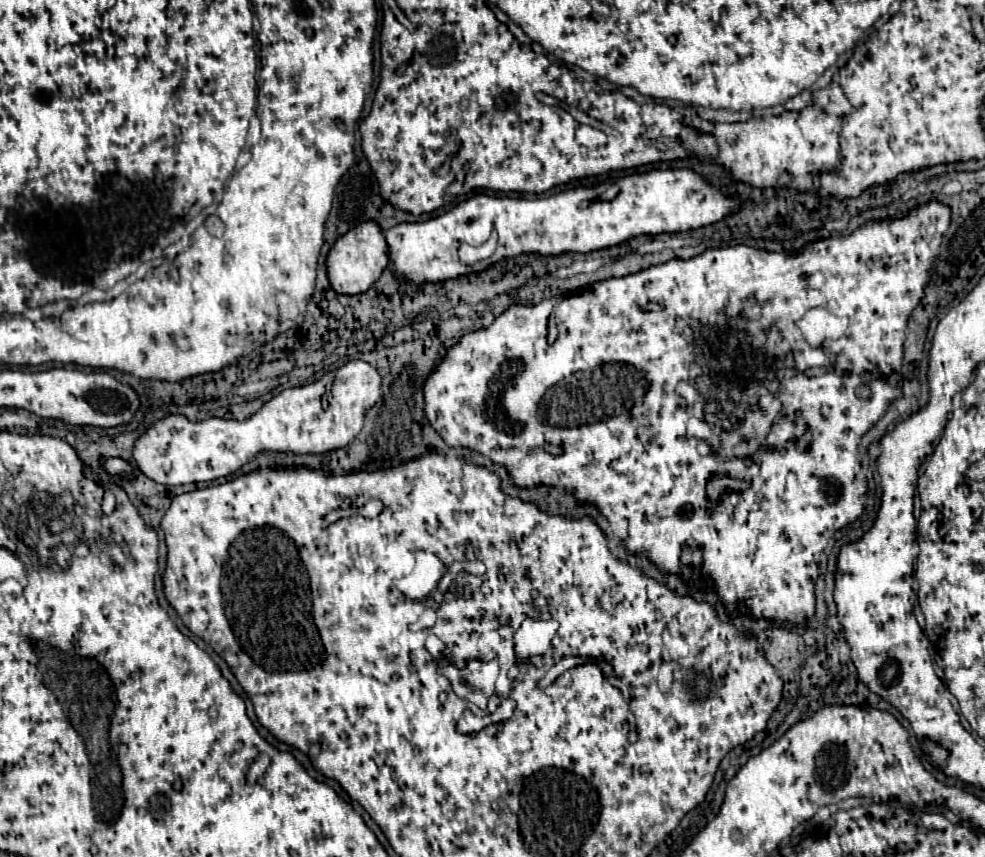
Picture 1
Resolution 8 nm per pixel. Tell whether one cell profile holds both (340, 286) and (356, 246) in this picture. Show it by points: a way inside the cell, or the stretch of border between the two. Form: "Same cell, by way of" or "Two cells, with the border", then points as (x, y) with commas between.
Same cell, by way of (339, 279)

